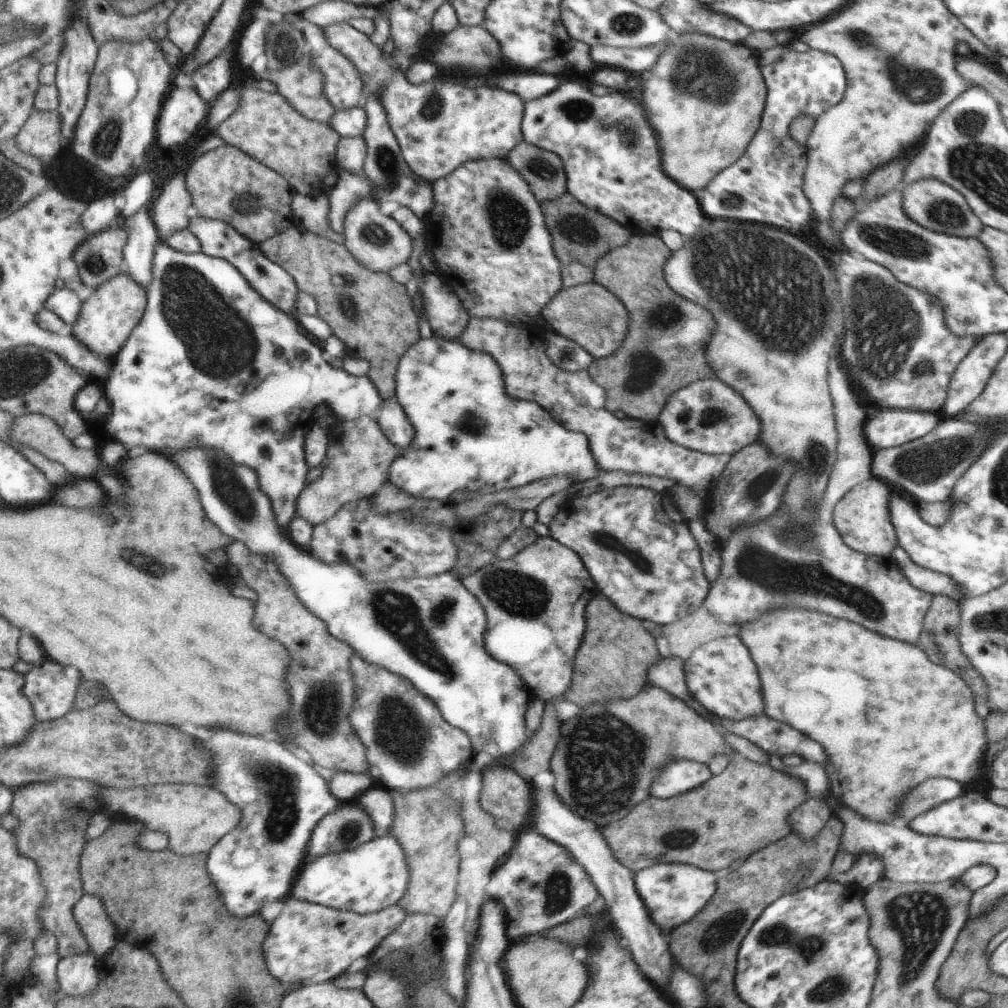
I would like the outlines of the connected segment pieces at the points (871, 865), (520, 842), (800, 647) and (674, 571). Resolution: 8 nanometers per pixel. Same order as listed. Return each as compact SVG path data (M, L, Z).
M860 854L857 861L854 862L852 870L846 870L842 874L830 872L829 880L840 882L847 886L860 886L860 889L868 889L874 882L882 879L882 870L884 864L876 858L876 856L868 856L868 854Z
M532 830L516 836L511 853L506 862L494 870L486 892L490 898L496 898L507 908L507 932L515 942L521 937L529 940L550 928L569 925L586 908L590 908L600 894L596 881L588 874L588 869L568 848L550 842Z
M774 609L764 613L753 621L743 622L738 626L736 636L748 647L753 661L760 671L761 690L764 692L765 712L770 718L786 723L796 730L802 731L808 738L814 738L825 750L829 757L830 766L822 766L830 772L830 794L836 797L845 806L854 808L854 812L860 812L870 822L900 823L900 806L898 802L906 792L916 788L928 778L946 777L956 778L966 791L976 791L976 784L982 782L981 766L982 757L987 746L988 736L985 734L986 722L980 720L974 711L972 691L965 679L949 669L934 663L920 646L911 645L896 639L878 635L860 624L838 616L828 616L826 613L814 612L810 609Z
M628 485L606 487L578 501L566 502L547 527L552 538L577 551L596 581L599 594L606 595L619 611L664 625L696 612L711 587L703 571L698 541L679 509L671 494L665 492Z

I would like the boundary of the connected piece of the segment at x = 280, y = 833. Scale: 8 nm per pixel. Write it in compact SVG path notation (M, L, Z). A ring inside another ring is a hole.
M212 728L210 730L210 736L208 738L196 738L200 748L210 748L212 754L216 756L215 765L211 768L213 777L211 782L214 787L218 787L224 794L228 795L228 798L236 804L241 806L241 809L245 812L243 815L243 821L240 823L240 826L233 830L225 836L210 852L209 857L209 871L213 876L213 882L218 888L218 895L223 900L224 907L226 907L230 913L234 913L239 917L246 917L250 915L257 915L259 912L262 912L270 902L275 900L284 900L290 892L293 892L296 882L296 876L300 872L300 868L304 866L304 860L309 860L310 857L310 842L312 842L312 834L316 830L316 826L320 824L321 821L324 821L329 814L339 810L344 804L340 798L336 798L332 794L332 790L328 787L328 782L324 779L324 776L308 762L304 762L300 756L296 756L286 744L278 742L278 740L270 740L270 738L264 738L264 736L254 736L254 734L246 734L246 732L236 732L236 730L230 730L230 728Z

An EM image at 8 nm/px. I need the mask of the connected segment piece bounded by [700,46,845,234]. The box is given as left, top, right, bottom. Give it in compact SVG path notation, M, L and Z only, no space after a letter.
M788 46L775 65L761 68L768 96L760 128L744 154L733 165L721 170L700 193L701 205L710 219L750 221L796 234L812 220L813 206L804 190L806 149L790 136L788 127L802 112L816 120L825 110L838 104L845 91L845 72L833 54L814 48L796 52Z

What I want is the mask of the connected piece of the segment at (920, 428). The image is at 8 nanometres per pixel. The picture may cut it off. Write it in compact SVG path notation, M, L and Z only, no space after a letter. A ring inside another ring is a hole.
M882 409L876 418L865 423L865 437L873 450L889 449L932 432L939 423L938 416L928 411Z

